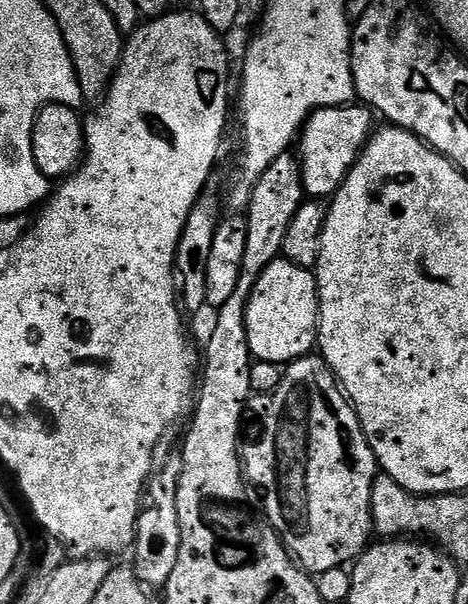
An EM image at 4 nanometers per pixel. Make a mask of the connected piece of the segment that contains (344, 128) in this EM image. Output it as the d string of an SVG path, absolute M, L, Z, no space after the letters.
M362 103L317 109L308 117L297 137L297 160L303 176L303 191L311 199L330 199L343 186L343 180L354 167L371 138L373 113Z

